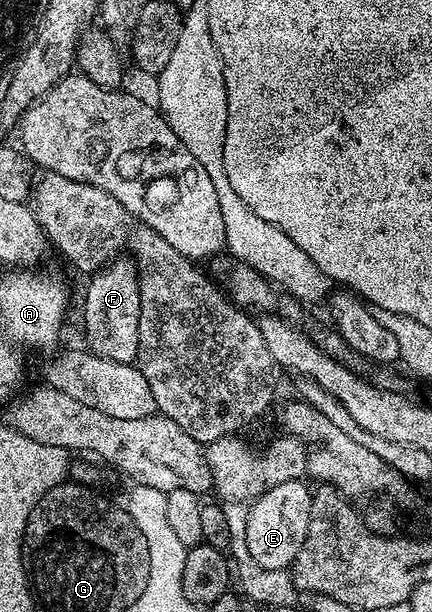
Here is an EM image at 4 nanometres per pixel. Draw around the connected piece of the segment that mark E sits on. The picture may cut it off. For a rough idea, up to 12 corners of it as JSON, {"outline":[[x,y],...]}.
{"outline":[[282,481],[251,504],[246,549],[288,571],[310,529],[307,482]]}

